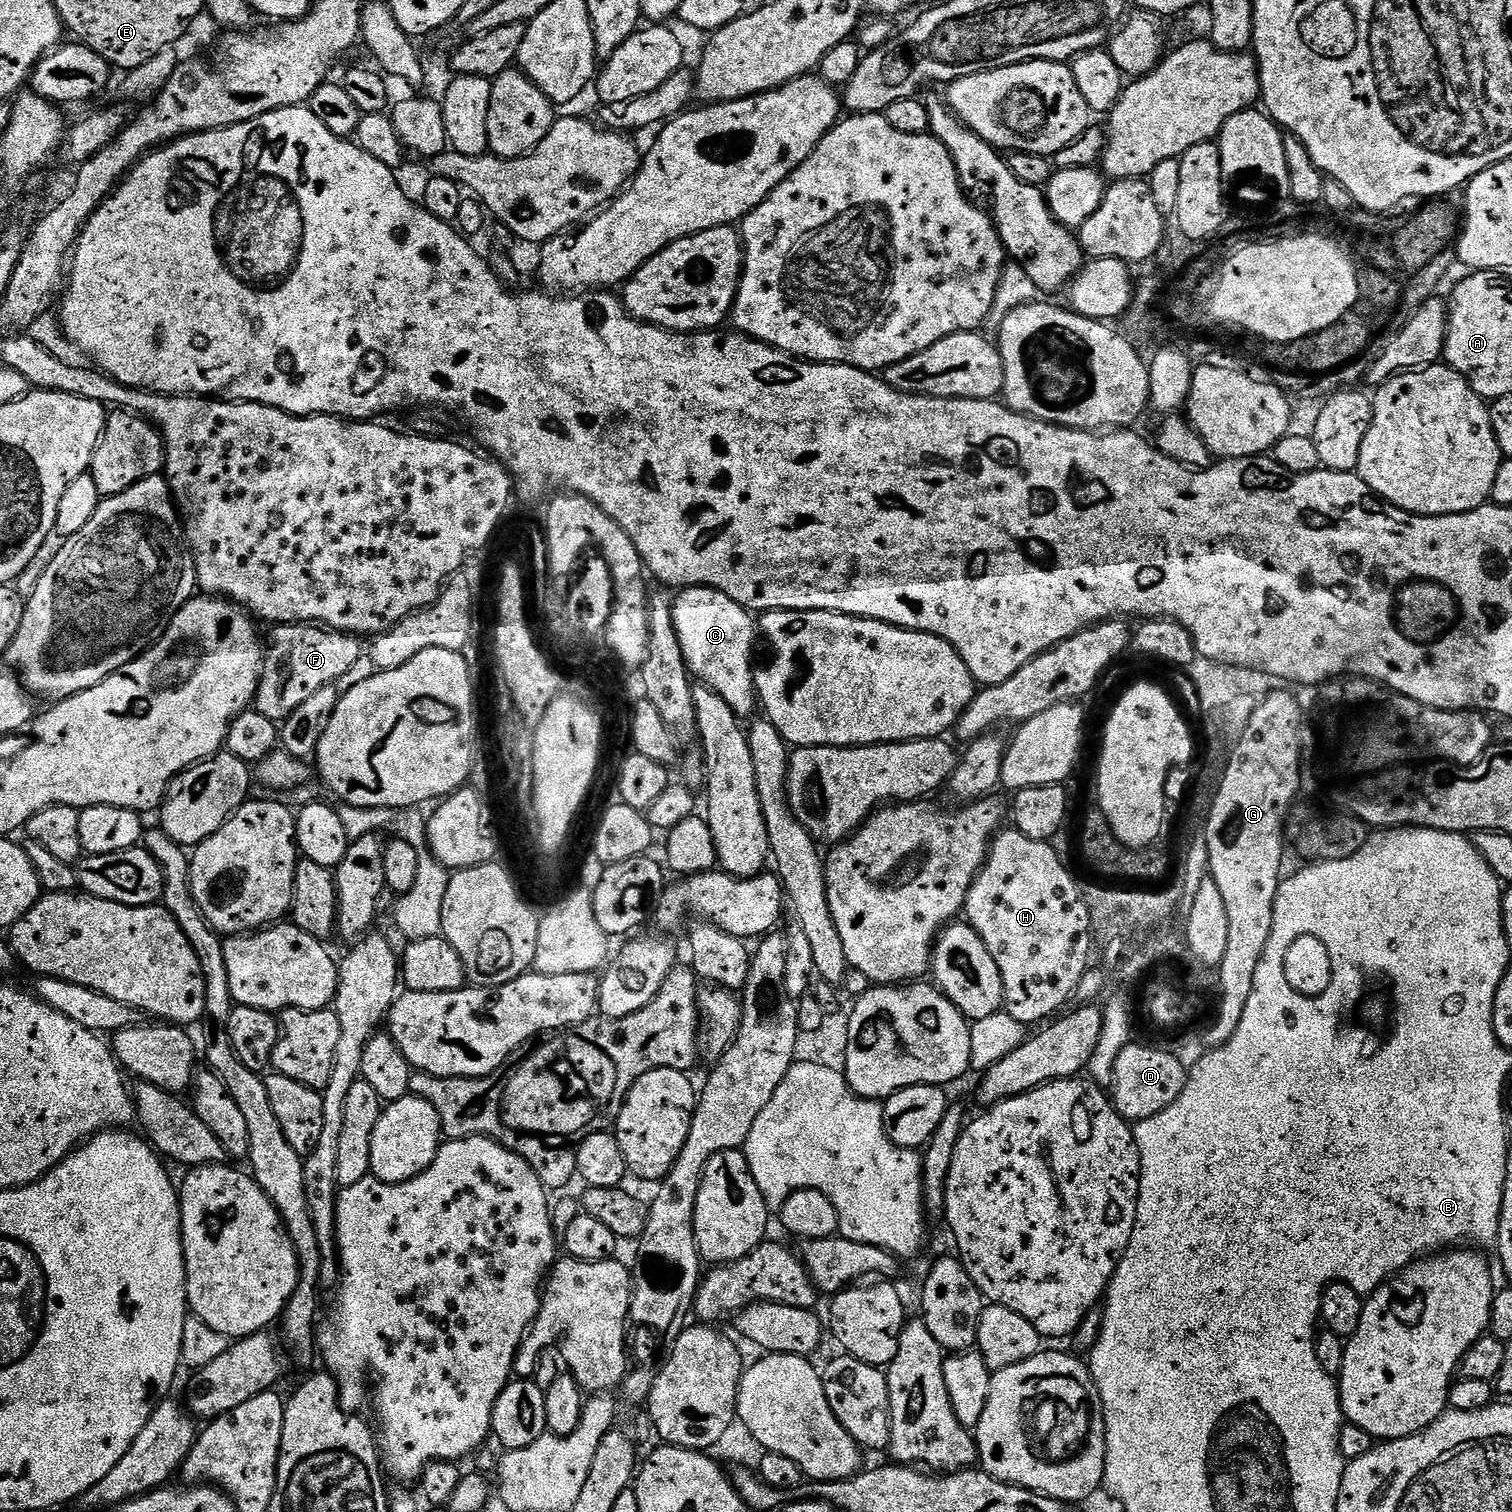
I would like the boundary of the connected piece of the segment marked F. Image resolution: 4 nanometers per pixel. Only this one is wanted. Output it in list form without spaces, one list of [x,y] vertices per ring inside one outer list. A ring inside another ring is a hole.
[[[277,624],[271,629],[272,644],[266,648],[266,663],[264,672],[260,676],[260,685],[256,691],[256,699],[254,701],[255,711],[262,713],[266,718],[282,722],[286,718],[290,718],[290,714],[294,714],[294,710],[298,710],[298,706],[302,706],[302,702],[306,702],[306,698],[311,698],[318,690],[322,690],[322,686],[330,686],[340,682],[340,679],[355,666],[360,660],[360,655],[365,655],[364,648],[357,637],[351,636],[349,632],[336,632],[332,628],[325,628],[310,624]]]

